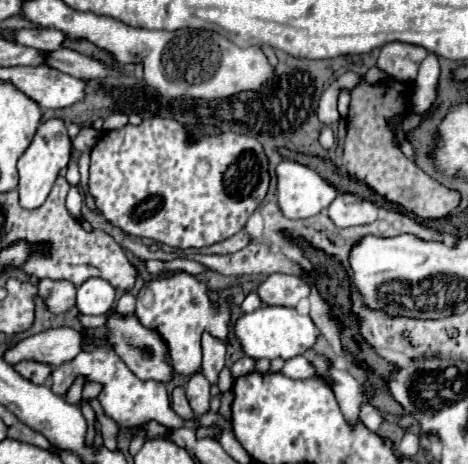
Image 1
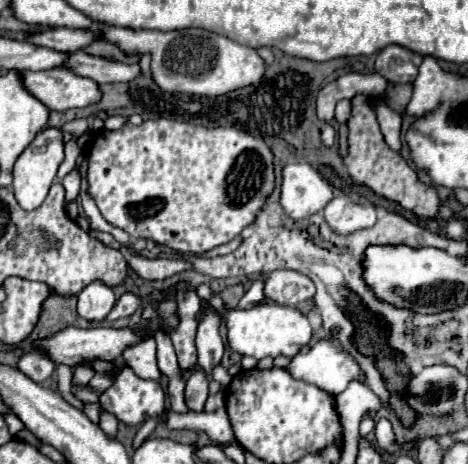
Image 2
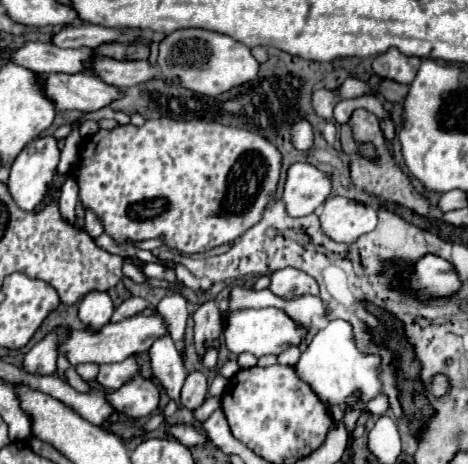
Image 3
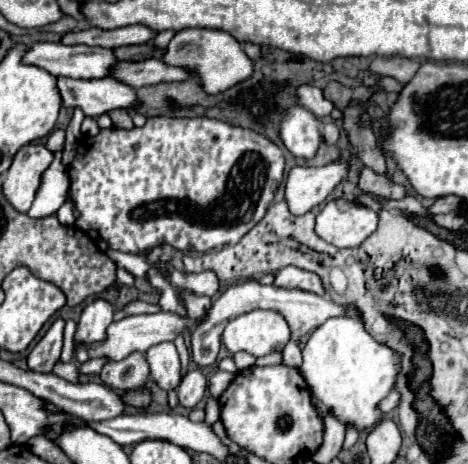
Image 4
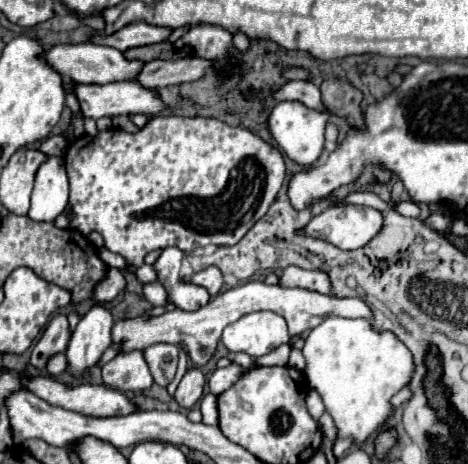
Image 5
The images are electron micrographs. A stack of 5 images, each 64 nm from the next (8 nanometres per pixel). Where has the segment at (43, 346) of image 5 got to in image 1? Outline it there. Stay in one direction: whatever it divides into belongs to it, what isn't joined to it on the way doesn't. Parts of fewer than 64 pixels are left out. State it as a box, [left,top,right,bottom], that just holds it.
[16,362,52,384]

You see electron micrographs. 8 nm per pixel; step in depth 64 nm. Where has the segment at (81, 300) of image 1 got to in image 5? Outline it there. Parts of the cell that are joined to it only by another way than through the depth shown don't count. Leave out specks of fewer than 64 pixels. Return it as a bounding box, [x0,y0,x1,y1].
[66,304,114,376]

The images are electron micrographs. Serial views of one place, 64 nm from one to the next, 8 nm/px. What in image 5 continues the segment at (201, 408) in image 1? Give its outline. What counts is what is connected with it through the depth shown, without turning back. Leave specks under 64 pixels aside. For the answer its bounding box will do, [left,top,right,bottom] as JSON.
[174,368,206,408]

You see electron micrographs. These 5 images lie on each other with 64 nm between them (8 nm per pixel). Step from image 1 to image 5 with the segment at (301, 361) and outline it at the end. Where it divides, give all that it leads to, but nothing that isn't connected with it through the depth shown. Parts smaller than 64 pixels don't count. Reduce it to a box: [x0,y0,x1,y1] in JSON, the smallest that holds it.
[302,318,414,442]

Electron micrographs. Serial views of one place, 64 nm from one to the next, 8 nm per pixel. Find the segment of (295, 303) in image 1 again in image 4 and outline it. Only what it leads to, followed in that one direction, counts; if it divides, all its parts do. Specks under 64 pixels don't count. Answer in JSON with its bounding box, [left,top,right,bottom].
[274,266,324,296]

